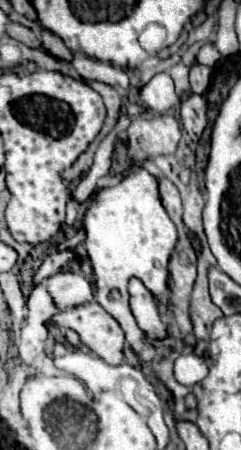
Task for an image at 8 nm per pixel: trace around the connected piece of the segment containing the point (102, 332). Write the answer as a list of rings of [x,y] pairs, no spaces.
[[[97,301],[61,311],[51,321],[61,329],[75,331],[81,343],[109,365],[119,365],[123,361],[121,349],[125,335],[119,323]]]

